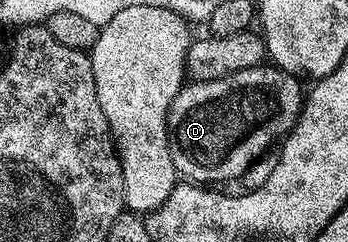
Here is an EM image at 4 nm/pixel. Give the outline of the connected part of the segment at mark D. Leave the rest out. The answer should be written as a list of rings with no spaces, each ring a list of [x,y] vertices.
[[[259,66],[257,68],[249,68],[248,70],[240,70],[228,74],[224,78],[216,78],[215,80],[196,80],[193,82],[183,83],[182,89],[176,94],[176,98],[172,98],[170,109],[166,115],[166,133],[168,134],[168,146],[172,154],[172,162],[174,163],[175,173],[179,177],[185,178],[190,182],[197,182],[203,186],[218,186],[221,180],[237,181],[244,174],[244,170],[248,170],[248,166],[257,156],[262,155],[271,147],[270,144],[274,139],[285,137],[295,122],[298,121],[298,115],[302,112],[302,101],[304,99],[303,81],[299,77],[293,76],[291,72],[283,72],[277,66]]]

